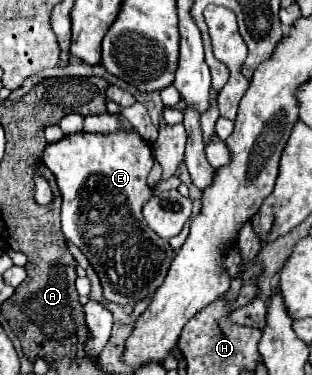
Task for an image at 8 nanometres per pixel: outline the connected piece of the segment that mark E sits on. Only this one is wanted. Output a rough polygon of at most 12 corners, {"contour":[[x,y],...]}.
{"contour":[[81,131],[41,161],[63,235],[135,305],[175,253],[149,229],[151,145]]}

